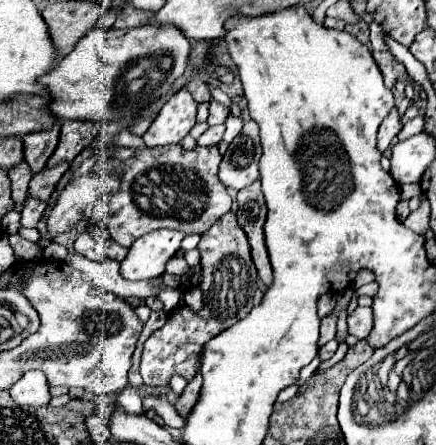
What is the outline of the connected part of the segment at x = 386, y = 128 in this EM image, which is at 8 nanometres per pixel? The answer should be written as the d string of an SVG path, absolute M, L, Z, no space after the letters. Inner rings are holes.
M393 108L393 112L389 112L389 116L387 116L387 118L381 122L381 126L379 126L377 146L379 146L381 152L385 152L385 150L391 146L393 138L395 138L397 132L401 130L401 126L403 126L403 122L401 122L401 118L399 118L399 114L397 114L397 108Z

